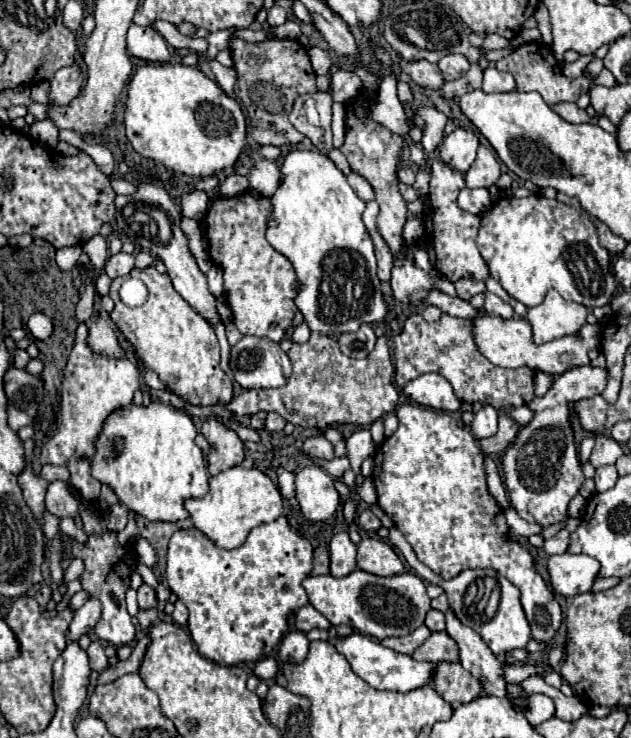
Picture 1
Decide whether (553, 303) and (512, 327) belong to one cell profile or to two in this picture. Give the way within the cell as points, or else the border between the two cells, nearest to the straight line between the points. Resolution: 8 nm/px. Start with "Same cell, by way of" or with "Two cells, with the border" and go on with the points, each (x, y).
Two cells, with the border (525, 317), (532, 329), (532, 342), (539, 345), (564, 338), (564, 336), (577, 335), (580, 328), (587, 324)

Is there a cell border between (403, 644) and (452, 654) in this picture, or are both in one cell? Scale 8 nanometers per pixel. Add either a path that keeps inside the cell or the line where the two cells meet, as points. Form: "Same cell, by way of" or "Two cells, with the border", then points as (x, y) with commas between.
Two cells, with the border (412, 655), (412, 652), (415, 652), (416, 648), (419, 648), (420, 644), (423, 644), (424, 640), (426, 640), (426, 638), (429, 638), (432, 632)

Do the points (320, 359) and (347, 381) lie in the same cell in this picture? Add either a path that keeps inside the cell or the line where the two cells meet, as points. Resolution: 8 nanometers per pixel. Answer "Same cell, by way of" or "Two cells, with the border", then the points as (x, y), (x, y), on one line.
Same cell, by way of (327, 374)

